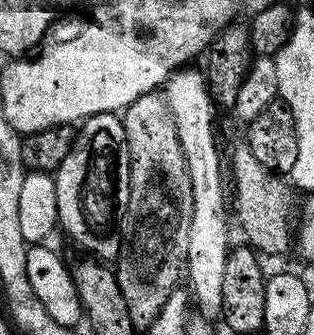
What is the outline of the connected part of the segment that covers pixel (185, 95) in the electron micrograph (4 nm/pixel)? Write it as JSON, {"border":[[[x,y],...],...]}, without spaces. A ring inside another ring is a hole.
{"border":[[[183,66],[174,72],[164,85],[164,95],[170,104],[170,113],[180,138],[180,146],[184,150],[184,158],[188,162],[188,174],[192,178],[192,230],[188,232],[188,254],[186,255],[185,271],[190,276],[189,291],[196,299],[203,317],[218,318],[222,315],[222,299],[224,298],[224,266],[228,262],[228,254],[232,247],[230,228],[226,225],[228,216],[228,192],[222,189],[222,172],[224,176],[224,160],[218,157],[218,144],[214,141],[214,116],[210,113],[212,94],[208,89],[208,80],[201,71],[194,66]]]}

